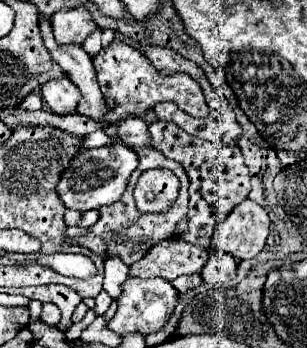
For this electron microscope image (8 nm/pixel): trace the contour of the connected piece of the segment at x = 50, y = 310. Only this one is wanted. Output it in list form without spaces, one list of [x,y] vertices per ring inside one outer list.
[[[46,302],[44,308],[42,308],[42,316],[40,316],[40,318],[42,318],[46,324],[56,326],[56,324],[60,322],[60,310],[58,310],[58,306],[52,304],[52,302]]]

